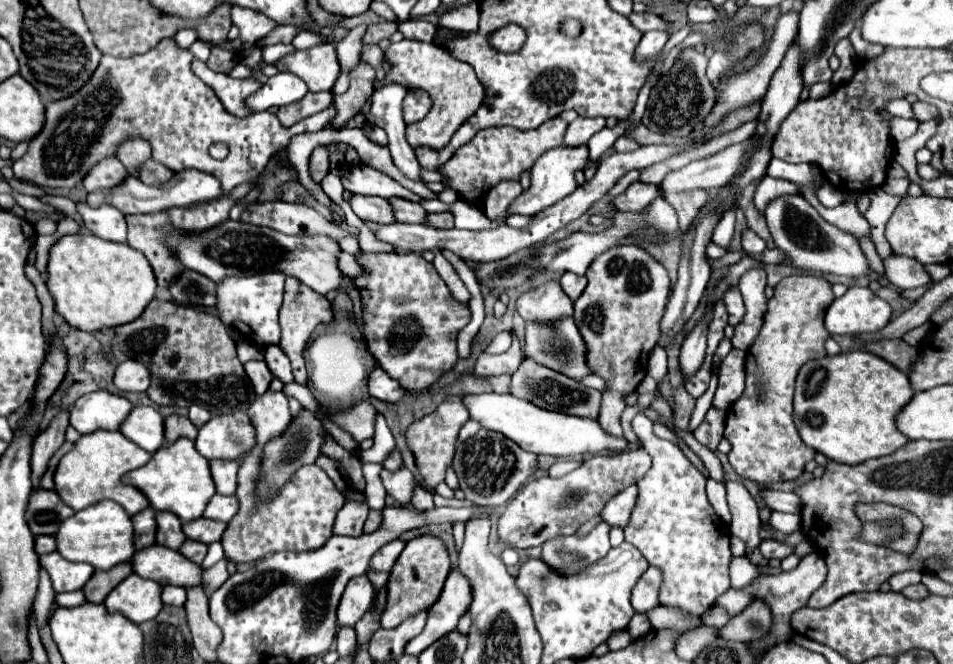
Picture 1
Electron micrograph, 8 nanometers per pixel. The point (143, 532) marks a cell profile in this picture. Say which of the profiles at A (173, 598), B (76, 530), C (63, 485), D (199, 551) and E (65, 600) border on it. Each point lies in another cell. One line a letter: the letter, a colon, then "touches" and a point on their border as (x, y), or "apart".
A: apart
B: touches (133, 533)
C: touches (141, 511)
D: apart
E: apart

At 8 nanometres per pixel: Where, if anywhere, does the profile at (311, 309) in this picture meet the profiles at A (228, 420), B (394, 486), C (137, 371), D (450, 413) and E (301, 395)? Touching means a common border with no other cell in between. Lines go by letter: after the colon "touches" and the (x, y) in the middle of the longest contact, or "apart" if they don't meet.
A: apart
B: apart
C: apart
D: apart
E: touches (299, 383)

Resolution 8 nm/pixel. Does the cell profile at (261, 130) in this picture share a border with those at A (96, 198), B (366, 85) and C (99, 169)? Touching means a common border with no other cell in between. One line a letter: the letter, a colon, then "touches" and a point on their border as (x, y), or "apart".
A: touches (206, 173)
B: touches (334, 111)
C: touches (94, 165)

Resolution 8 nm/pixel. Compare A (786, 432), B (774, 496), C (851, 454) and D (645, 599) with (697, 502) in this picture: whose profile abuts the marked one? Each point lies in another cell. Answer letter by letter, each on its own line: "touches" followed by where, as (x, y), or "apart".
A: apart
B: apart
C: apart
D: touches (662, 580)

